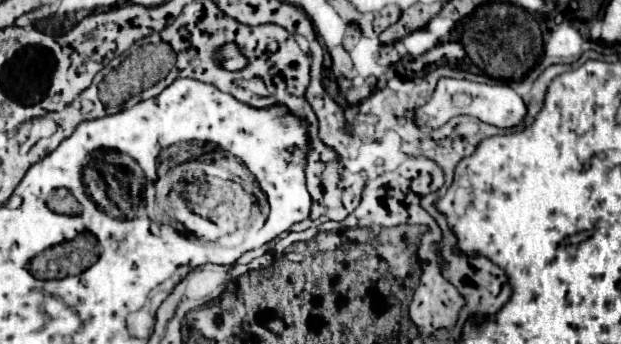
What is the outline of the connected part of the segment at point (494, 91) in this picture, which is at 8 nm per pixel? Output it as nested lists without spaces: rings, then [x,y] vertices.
[[[442,77],[436,85],[432,99],[416,111],[416,123],[436,129],[436,127],[442,127],[454,115],[472,115],[484,123],[506,129],[506,127],[518,125],[524,119],[526,107],[524,107],[524,101],[520,99],[520,95],[508,85],[498,85],[498,83],[486,85],[486,83],[474,83],[474,81],[466,81],[466,79]]]

